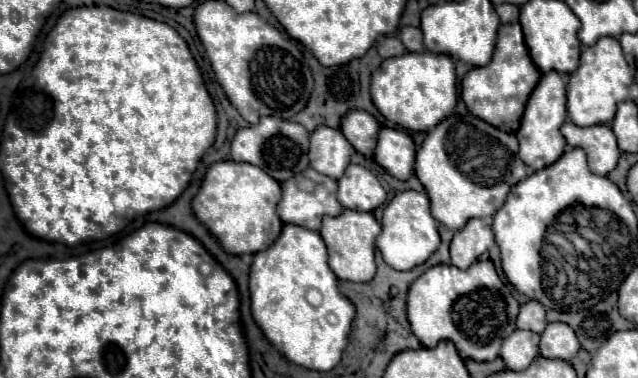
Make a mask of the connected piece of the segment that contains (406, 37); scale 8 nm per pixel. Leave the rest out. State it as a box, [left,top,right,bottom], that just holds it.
[399,27,425,53]

